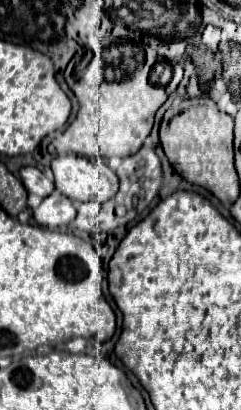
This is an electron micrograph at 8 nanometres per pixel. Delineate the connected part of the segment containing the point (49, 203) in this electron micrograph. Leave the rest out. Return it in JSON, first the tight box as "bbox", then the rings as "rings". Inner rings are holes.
{"bbox":[34,191,76,229],"rings":[[[60,191],[50,193],[42,203],[34,209],[34,219],[38,225],[48,229],[62,229],[76,217],[76,207],[68,197]]]}

